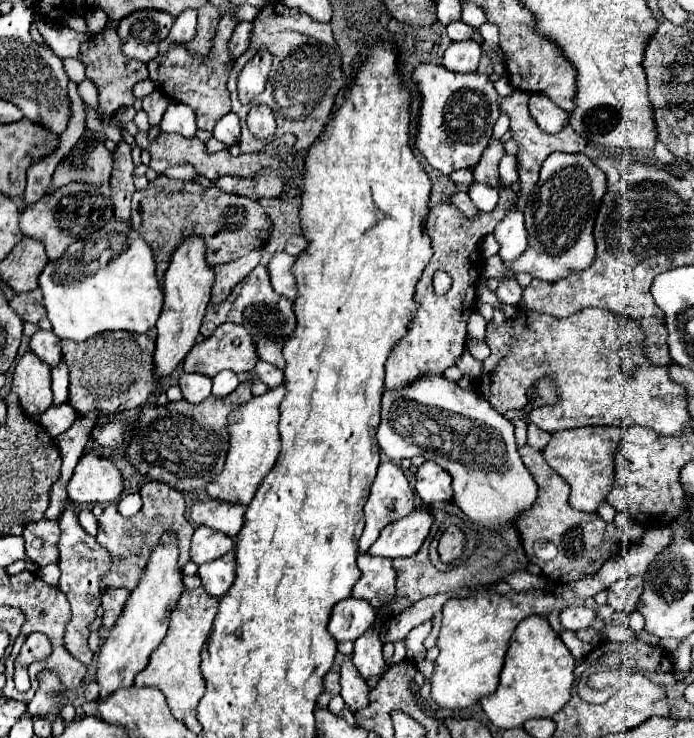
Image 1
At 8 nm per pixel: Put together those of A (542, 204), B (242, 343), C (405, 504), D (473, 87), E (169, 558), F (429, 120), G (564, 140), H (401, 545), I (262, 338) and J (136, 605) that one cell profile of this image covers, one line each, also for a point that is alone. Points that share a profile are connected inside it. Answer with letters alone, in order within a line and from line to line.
A
B
C
D F
E J
G
H
I

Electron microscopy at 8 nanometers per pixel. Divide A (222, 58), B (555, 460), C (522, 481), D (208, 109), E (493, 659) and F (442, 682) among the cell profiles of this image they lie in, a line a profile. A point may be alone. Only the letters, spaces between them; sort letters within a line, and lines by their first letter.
A D
B
C
E F

